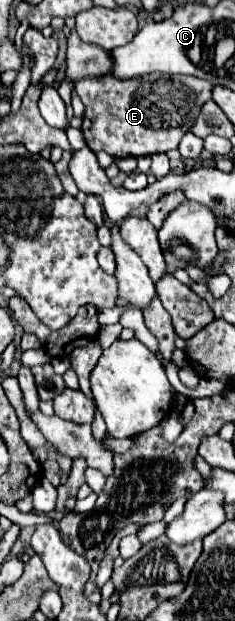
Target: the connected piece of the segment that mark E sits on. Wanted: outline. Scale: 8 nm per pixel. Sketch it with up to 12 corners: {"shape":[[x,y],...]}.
{"shape":[[148,74],[74,86],[94,154],[178,148],[212,84]]}

